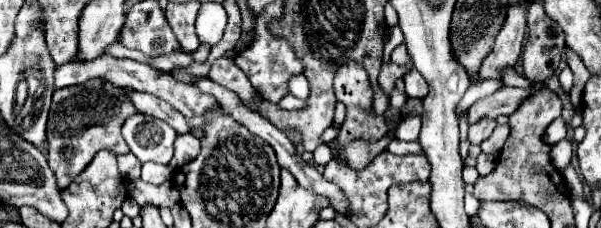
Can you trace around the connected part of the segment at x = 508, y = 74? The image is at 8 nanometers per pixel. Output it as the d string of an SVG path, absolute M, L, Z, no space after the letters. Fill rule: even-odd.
M513 67L503 69L503 73L501 73L501 81L503 81L503 83L509 83L509 85L513 85L513 87L523 87L523 89L529 89L529 87L531 87L531 83L525 81L523 75L519 75Z

